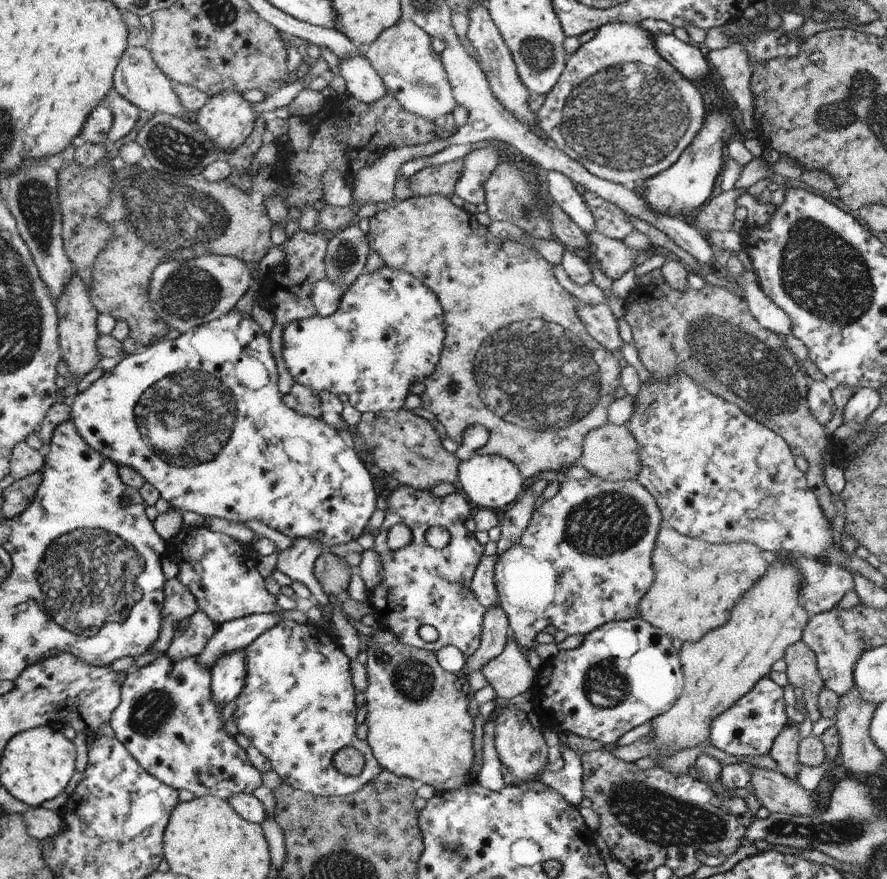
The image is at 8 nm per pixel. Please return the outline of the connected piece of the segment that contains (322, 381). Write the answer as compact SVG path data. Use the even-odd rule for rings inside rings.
M384 265L356 278L330 316L316 314L284 327L282 356L294 380L313 388L317 394L320 391L346 394L361 414L397 411L404 408L404 401L411 394L410 386L431 377L440 364L447 336L442 307L436 292L418 277L404 269Z

